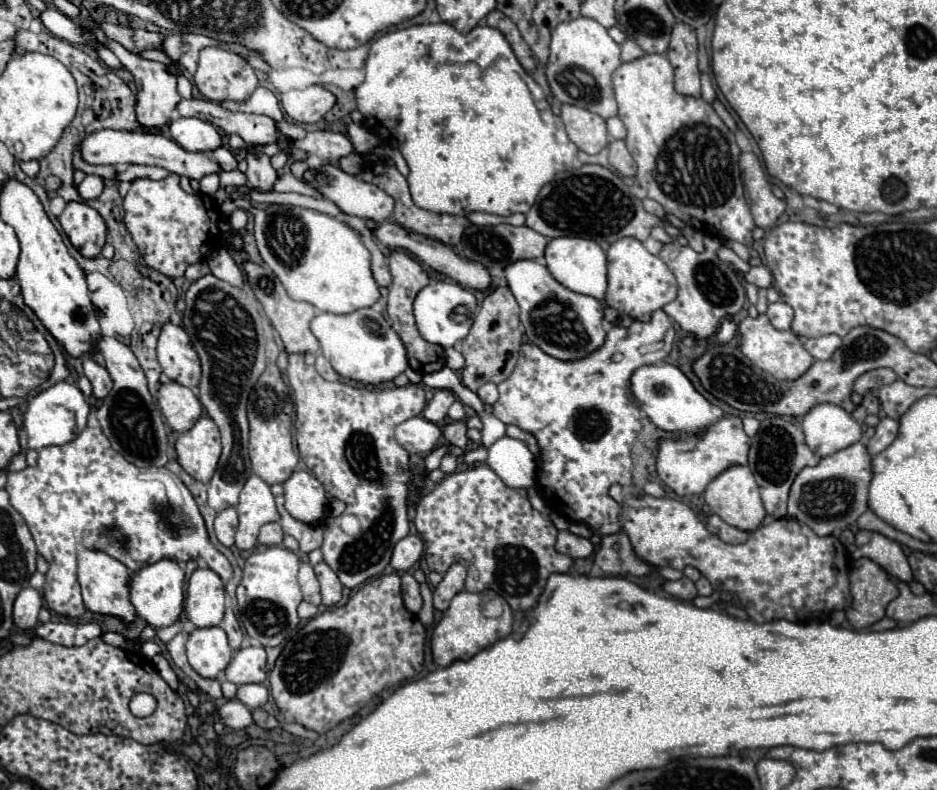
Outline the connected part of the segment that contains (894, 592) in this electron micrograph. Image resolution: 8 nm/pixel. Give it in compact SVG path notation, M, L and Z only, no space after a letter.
M869 559L853 563L851 573L853 605L847 609L847 619L855 629L867 629L871 623L885 617L885 607L899 595L897 585L887 573Z

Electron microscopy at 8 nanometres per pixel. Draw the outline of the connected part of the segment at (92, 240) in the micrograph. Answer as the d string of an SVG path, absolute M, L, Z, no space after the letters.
M71 201L59 215L59 223L83 257L97 257L101 253L107 227L103 217L93 207L83 201Z

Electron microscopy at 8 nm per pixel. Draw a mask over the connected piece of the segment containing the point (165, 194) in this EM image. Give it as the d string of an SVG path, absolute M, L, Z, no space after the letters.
M177 175L161 181L135 179L123 199L123 221L129 229L145 263L167 277L183 277L187 265L207 259L221 247L221 229L217 227L221 213L213 199L197 193L185 193Z

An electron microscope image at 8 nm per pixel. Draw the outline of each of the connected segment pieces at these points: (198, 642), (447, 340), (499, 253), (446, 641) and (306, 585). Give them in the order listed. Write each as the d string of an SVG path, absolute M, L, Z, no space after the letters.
M205 627L189 633L187 657L191 667L201 675L215 679L229 665L233 651L227 643L227 635L221 627Z
M431 281L425 285L413 303L415 321L419 327L419 333L425 341L441 345L441 347L453 347L457 341L465 339L477 311L477 299L471 289L465 289L457 283L445 283L445 281Z
M501 223L501 225L495 225L495 227L469 225L463 233L459 249L461 249L465 259L481 263L485 269L493 269L493 267L503 269L503 267L509 267L511 263L515 263L517 259L541 259L545 245L547 245L547 237L529 229L527 225L513 227L513 225Z
M459 591L453 597L449 609L443 613L443 619L437 623L437 627L433 631L433 637L431 637L433 661L443 667L451 665L457 659L467 661L473 655L477 655L481 649L507 637L511 633L511 629L513 629L513 611L505 601L503 601L503 615L497 619L489 619L481 613L481 593Z
M303 563L299 569L299 585L301 585L301 593L303 599L313 603L313 605L321 605L321 593L319 593L319 581L313 573L313 567L309 563Z

